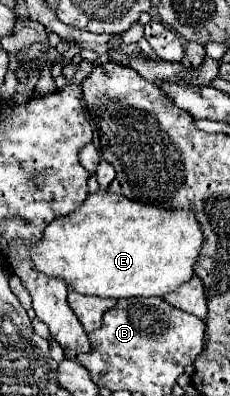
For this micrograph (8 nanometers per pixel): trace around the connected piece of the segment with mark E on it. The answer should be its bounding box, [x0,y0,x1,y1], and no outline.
[31,190,205,298]

